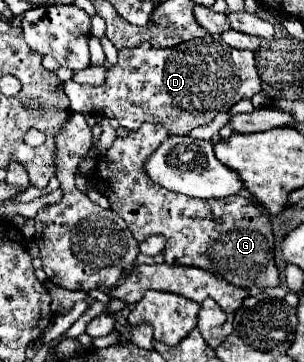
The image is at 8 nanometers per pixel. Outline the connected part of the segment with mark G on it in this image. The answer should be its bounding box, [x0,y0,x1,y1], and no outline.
[87,123,279,289]

